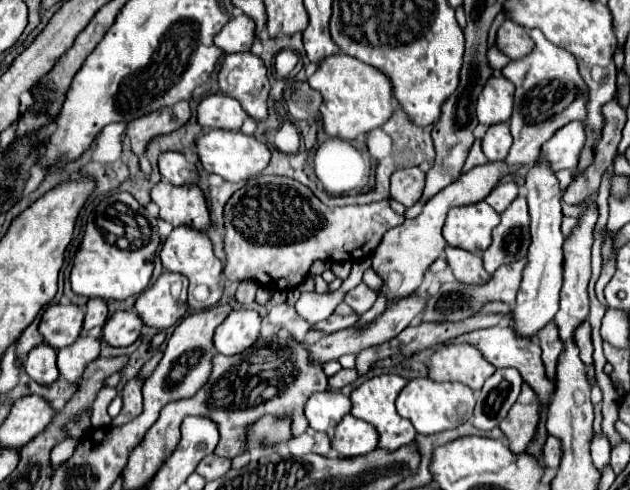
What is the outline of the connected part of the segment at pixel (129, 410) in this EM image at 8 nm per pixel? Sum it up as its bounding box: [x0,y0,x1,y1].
[113,377,143,425]

